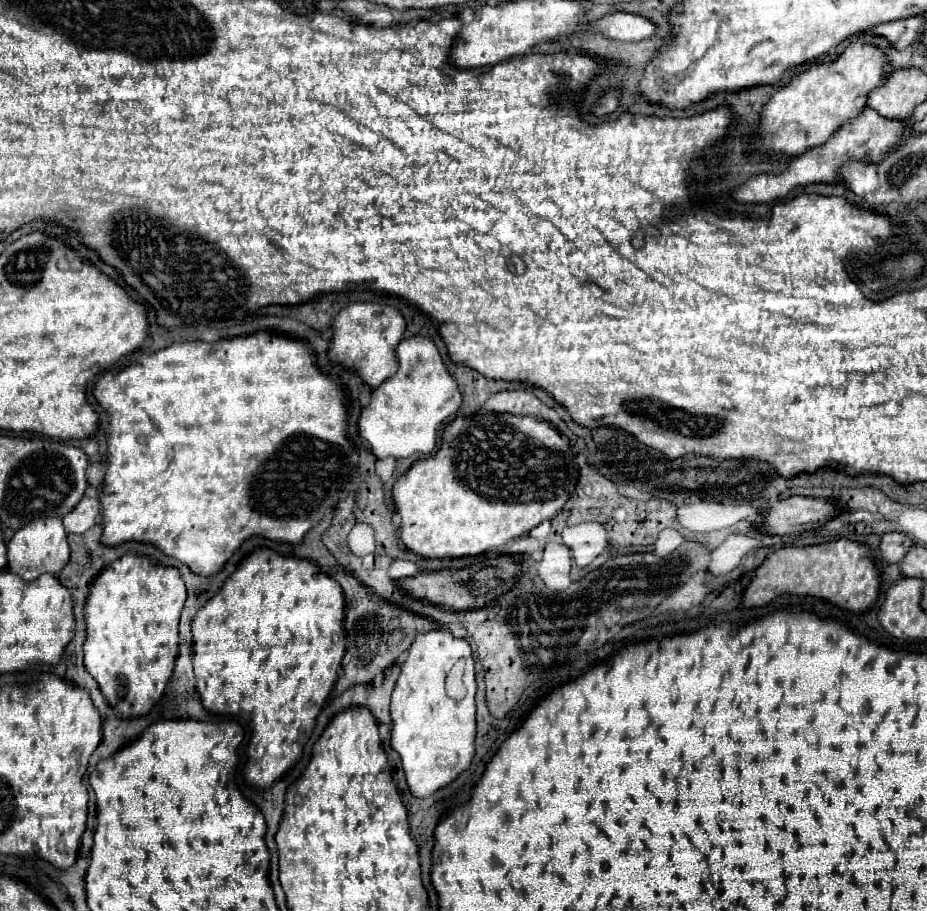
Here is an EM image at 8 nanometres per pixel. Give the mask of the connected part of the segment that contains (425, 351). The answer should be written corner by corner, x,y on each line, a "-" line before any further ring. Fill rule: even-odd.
428,337
402,339
396,347
396,357
398,357
398,371
372,391
370,405
366,405
362,409
360,419
358,419
360,437
368,443
370,451
374,453
376,459
386,459
386,457
400,459
400,457
412,457
416,453
426,455
426,453
434,451
434,437
436,437
440,425
444,423
444,419
448,415
456,413
462,403
462,395
458,391
454,377
446,371
436,345

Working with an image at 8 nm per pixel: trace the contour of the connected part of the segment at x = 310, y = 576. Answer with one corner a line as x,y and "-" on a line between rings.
258,549
246,557
202,611
194,615
194,675
200,701
216,715
236,715
250,727
244,781
260,791
272,787
300,757
316,717
338,679
344,657
344,595
340,585
308,559

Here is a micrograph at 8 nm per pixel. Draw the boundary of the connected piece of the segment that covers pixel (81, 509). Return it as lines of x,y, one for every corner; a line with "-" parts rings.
88,487
82,501
68,513
64,515
64,529
66,533
84,533
88,531
92,525
100,523
102,511
100,511
100,501
98,501
98,489
96,487

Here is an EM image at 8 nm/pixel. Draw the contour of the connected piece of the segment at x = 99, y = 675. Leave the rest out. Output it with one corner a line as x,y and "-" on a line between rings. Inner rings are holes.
134,553
110,563
90,585
84,665
122,719
146,715
162,697
178,657
178,619
184,601
186,589
176,567
162,567

